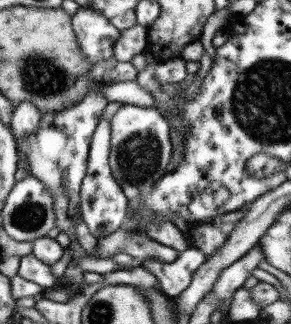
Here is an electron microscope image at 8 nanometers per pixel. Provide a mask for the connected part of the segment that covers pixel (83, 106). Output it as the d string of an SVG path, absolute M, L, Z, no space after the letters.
M100 91L92 92L92 94L88 93L80 103L76 103L70 109L64 109L60 113L46 113L46 115L43 115L40 121L40 129L17 143L17 150L23 151L28 156L30 175L40 180L50 192L53 199L55 227L70 238L68 248L72 250L72 259L60 278L59 285L56 285L56 287L68 288L69 299L72 299L89 285L84 280L85 271L79 265L80 259L86 255L86 252L76 239L75 215L80 211L80 190L82 181L86 176L90 140L92 140L98 121L100 121L100 117L109 103Z

